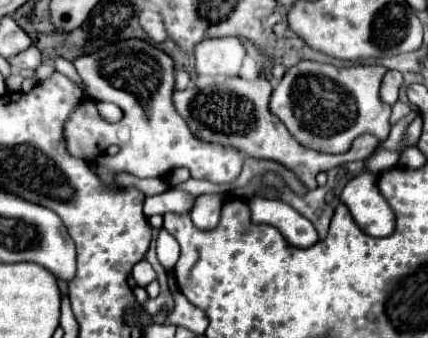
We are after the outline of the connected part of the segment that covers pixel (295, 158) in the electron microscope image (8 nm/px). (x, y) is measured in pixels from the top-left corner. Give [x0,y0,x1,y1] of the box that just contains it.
[172,76,378,190]

